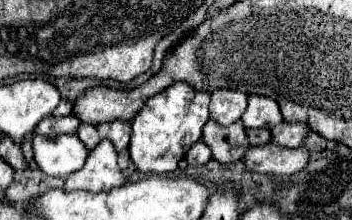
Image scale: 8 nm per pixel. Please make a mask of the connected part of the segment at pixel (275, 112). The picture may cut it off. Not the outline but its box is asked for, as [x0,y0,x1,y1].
[242,96,282,128]

